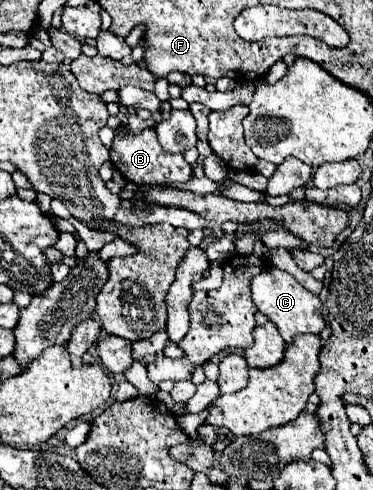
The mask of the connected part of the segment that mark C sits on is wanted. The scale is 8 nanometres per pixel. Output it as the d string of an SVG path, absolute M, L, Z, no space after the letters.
M267 265L267 271L263 271L253 279L253 303L277 327L285 343L293 343L293 337L297 335L307 335L307 333L319 335L325 329L325 319L321 313L323 307L319 297L307 291L289 273L279 271L275 265Z

